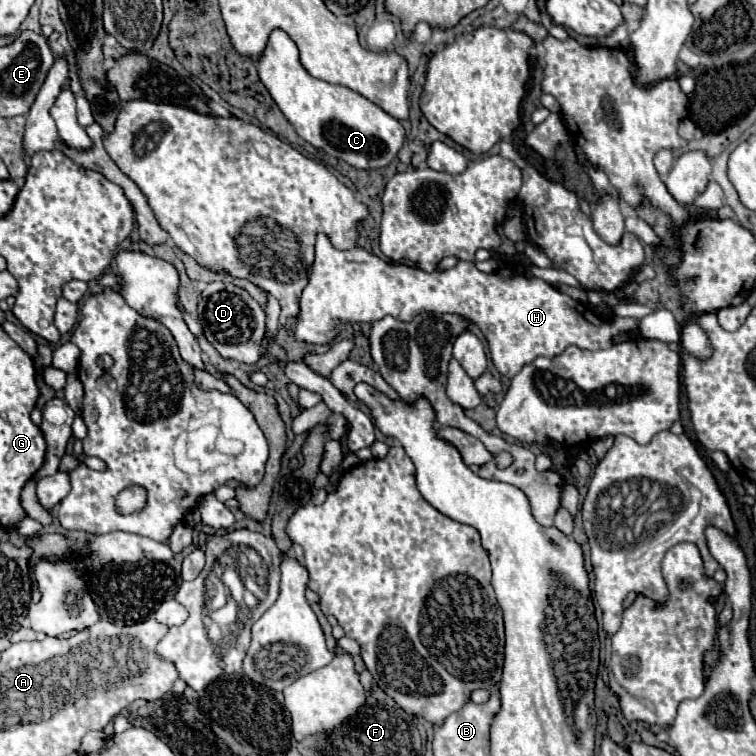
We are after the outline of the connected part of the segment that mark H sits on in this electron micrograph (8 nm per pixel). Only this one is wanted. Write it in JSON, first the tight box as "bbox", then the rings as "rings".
{"bbox":[295,235,637,377],"rings":[[[317,235],[315,243],[315,263],[311,267],[309,283],[303,289],[301,295],[301,315],[299,323],[295,327],[295,339],[309,343],[309,345],[323,345],[331,343],[337,335],[337,323],[373,323],[383,319],[385,315],[391,315],[395,319],[411,321],[415,315],[425,311],[439,311],[439,313],[457,313],[465,319],[473,321],[483,335],[487,337],[491,359],[495,369],[505,377],[515,377],[527,363],[533,363],[537,357],[549,357],[561,355],[565,347],[575,345],[581,349],[605,349],[611,345],[613,335],[621,331],[631,331],[637,327],[635,319],[621,319],[615,317],[615,321],[607,323],[595,317],[589,311],[583,311],[579,307],[581,303],[573,301],[571,297],[559,293],[555,287],[545,283],[543,279],[531,277],[525,273],[519,275],[503,275],[503,273],[481,273],[473,263],[461,261],[451,269],[445,271],[421,271],[411,269],[407,265],[389,265],[383,259],[375,257],[373,253],[367,253],[361,247],[353,247],[349,251],[335,249],[325,235]]]}

